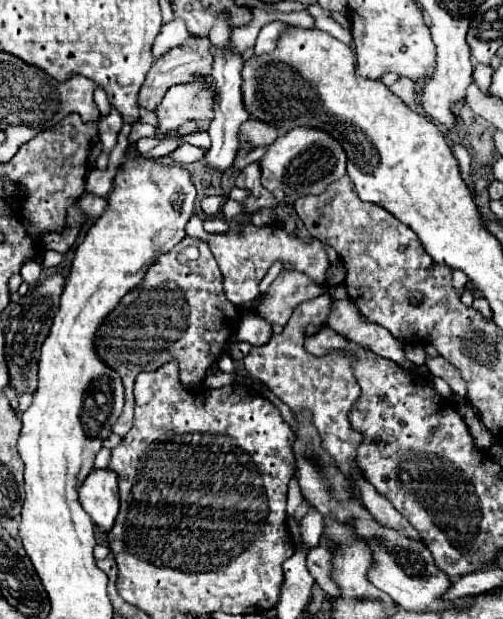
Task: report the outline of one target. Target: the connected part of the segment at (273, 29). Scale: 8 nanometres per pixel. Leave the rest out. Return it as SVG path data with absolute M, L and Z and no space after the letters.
M270 22L268 26L264 26L258 34L258 40L256 40L256 46L254 46L254 56L262 56L262 54L268 54L276 48L276 42L278 38L286 32L286 28L290 28L290 24L286 22Z

